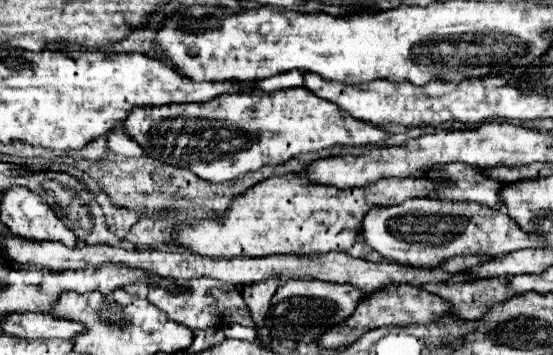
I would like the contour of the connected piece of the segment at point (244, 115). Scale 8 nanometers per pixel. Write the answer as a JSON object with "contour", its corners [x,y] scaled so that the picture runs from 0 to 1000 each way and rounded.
{"contour":[[[550,245],[495,262],[412,262],[373,290],[246,301],[221,346],[221,363],[257,414],[260,437],[336,470],[383,515],[430,504],[448,482],[514,459],[550,425],[579,425],[600,408],[684,408],[702,392],[694,363],[640,335],[608,290]]]}

